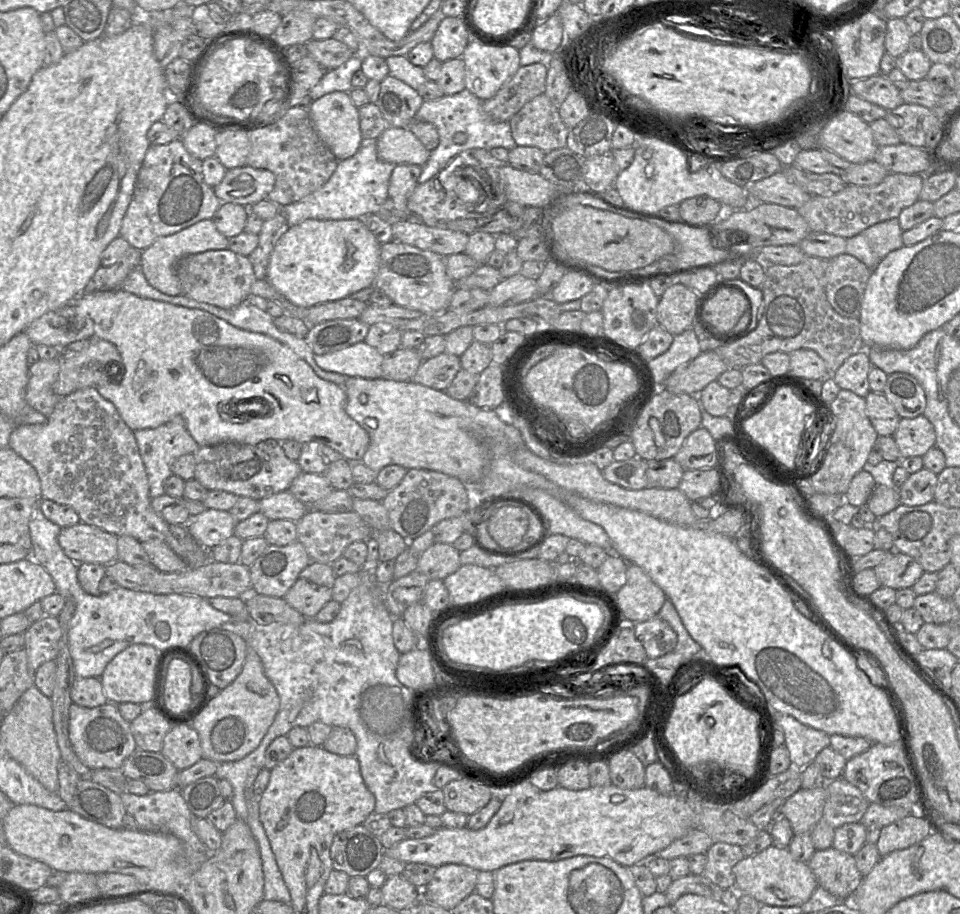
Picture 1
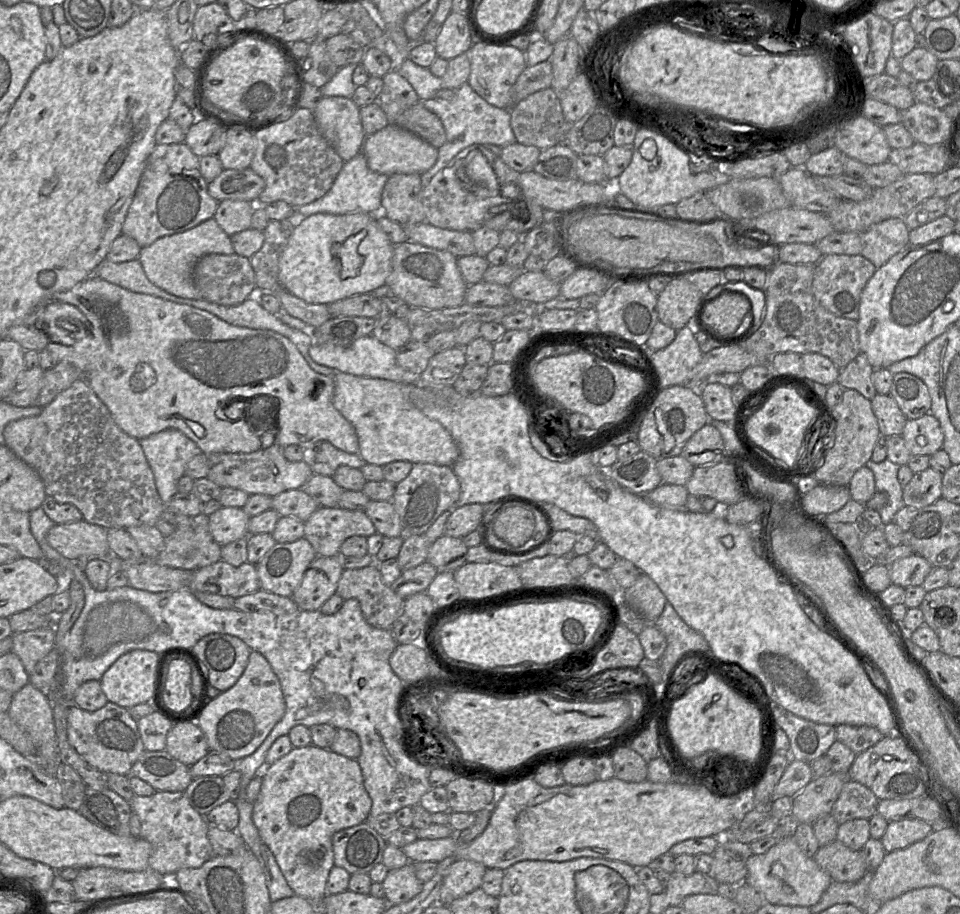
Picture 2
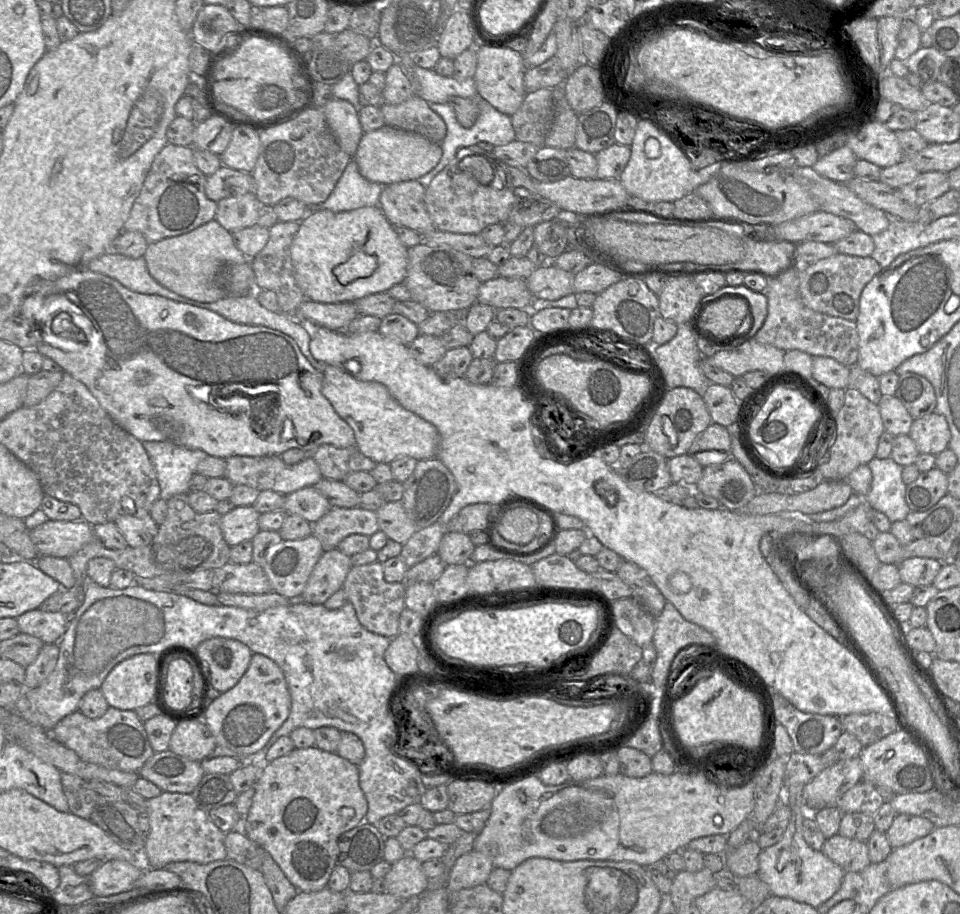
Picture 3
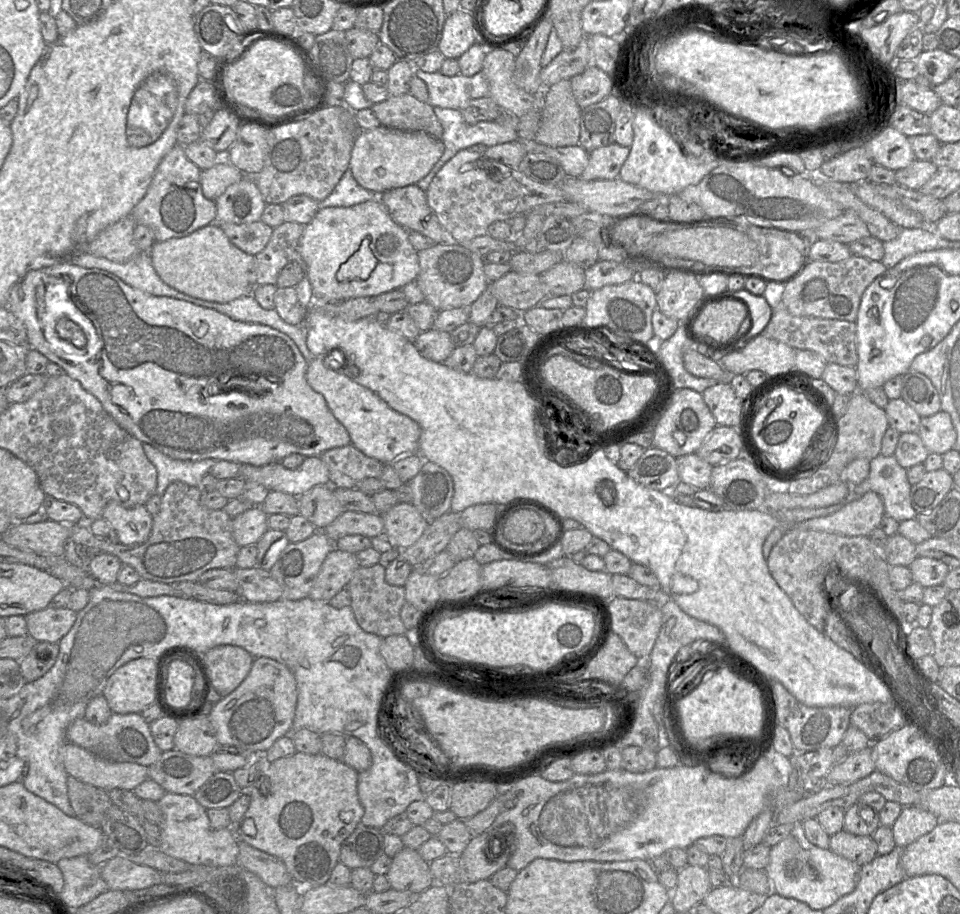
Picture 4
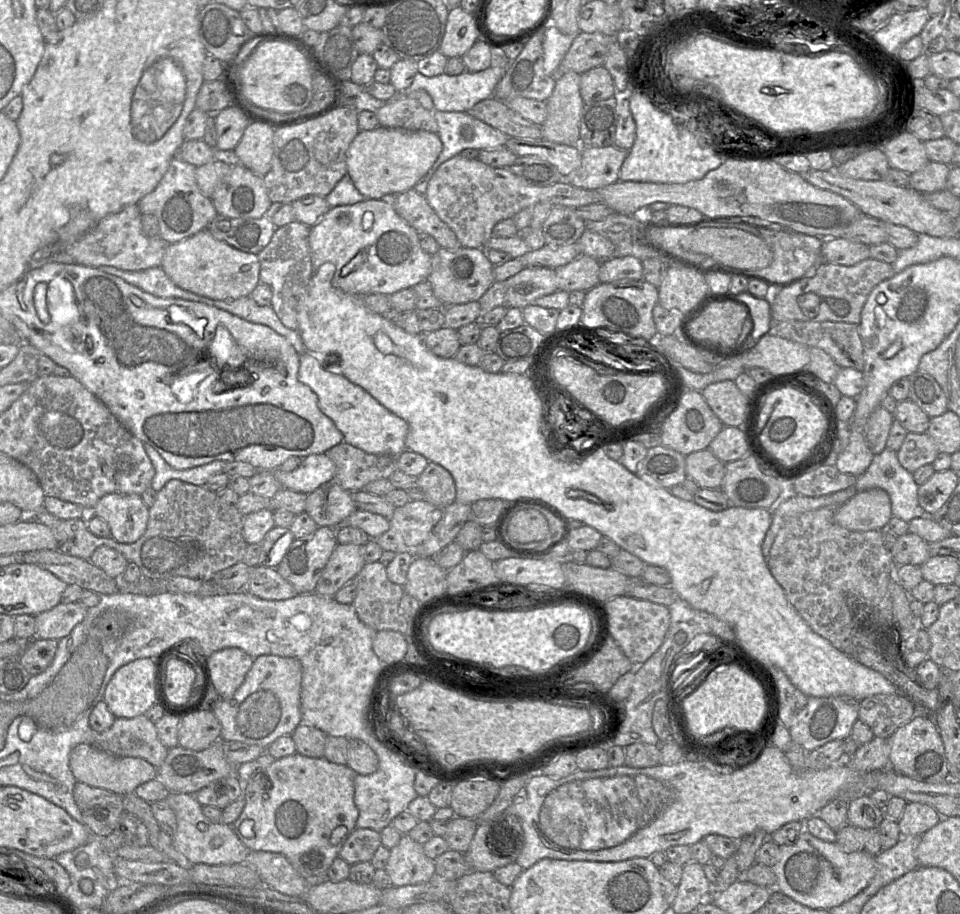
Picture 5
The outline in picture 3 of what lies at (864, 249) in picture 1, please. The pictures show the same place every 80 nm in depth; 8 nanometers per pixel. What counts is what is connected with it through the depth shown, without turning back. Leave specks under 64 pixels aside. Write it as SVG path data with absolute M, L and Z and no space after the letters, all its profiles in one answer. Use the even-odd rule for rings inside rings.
M891 218L887 230L872 236L875 248L870 257L885 269L899 255L929 245L924 226Z

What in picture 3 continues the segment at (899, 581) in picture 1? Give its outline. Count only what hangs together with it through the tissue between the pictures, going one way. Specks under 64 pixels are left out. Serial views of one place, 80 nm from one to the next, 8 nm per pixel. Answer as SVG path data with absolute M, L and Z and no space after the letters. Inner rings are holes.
M913 557L896 564L902 583L917 586L932 585L943 563L931 558Z

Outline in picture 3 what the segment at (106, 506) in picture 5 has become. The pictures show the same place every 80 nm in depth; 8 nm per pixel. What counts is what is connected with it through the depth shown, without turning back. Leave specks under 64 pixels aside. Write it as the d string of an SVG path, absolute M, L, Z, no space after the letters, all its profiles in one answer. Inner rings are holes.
M121 515L114 523L133 548L150 544L158 532L158 525L150 515Z

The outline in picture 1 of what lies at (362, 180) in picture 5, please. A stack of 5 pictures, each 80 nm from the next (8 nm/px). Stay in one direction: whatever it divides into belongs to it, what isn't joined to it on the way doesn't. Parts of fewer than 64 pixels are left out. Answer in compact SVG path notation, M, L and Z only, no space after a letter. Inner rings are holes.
M387 126L375 142L378 158L393 164L423 166L430 155L408 127Z

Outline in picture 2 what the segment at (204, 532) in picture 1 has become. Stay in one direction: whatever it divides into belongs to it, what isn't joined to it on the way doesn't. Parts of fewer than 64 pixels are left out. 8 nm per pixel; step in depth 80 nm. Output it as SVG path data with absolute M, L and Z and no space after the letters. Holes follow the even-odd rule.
M221 507L209 515L209 530L213 539L224 546L249 535L249 519L240 507Z

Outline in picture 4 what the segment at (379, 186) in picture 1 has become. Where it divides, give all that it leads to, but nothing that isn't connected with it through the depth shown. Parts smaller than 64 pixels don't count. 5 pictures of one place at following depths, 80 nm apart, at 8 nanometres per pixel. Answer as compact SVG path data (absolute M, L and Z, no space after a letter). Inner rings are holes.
M348 168L333 191L322 201L318 201L319 209L328 207L350 207L369 200L377 199L379 195L361 187Z

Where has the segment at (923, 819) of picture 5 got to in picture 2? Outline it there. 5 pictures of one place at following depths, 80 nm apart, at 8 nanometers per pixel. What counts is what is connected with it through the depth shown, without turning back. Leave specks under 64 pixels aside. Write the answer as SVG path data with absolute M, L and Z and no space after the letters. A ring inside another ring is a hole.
M903 819L889 822L880 840L889 853L923 840L932 831L933 827L922 819Z

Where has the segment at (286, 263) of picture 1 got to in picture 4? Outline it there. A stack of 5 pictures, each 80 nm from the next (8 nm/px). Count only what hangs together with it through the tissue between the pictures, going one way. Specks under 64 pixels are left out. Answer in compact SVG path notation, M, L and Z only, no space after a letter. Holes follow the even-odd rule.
M379 197L350 207L319 209L314 218L305 225L299 246L301 256L308 268L314 303L375 297L401 289L406 284L415 281L420 271L418 251L410 243L406 229L392 220Z

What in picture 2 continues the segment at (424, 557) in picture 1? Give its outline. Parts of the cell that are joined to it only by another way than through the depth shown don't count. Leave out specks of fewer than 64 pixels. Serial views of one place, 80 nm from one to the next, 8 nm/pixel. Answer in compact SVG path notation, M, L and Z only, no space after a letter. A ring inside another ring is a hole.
M442 535L431 545L427 561L438 572L454 572L467 562L467 551L462 538Z

